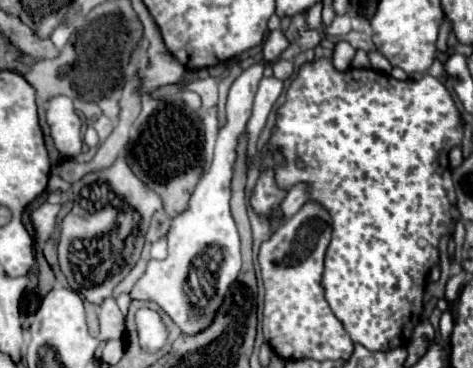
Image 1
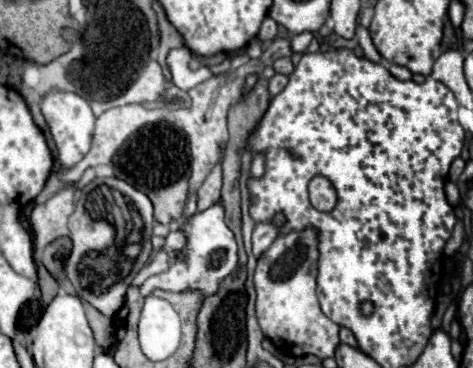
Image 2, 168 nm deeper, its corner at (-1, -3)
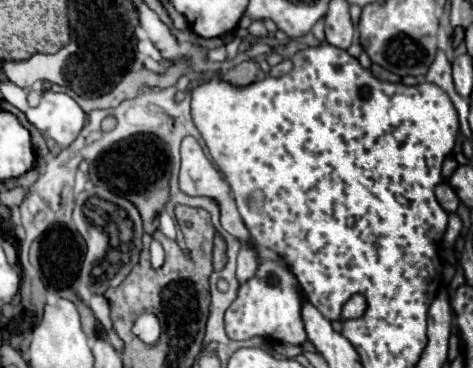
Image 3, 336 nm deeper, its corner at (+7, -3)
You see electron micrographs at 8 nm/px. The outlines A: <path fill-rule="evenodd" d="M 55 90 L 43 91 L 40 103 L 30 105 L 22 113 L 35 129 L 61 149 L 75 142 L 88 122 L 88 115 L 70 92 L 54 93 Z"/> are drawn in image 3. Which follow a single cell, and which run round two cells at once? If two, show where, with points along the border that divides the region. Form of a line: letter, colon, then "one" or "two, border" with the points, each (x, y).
A: one

